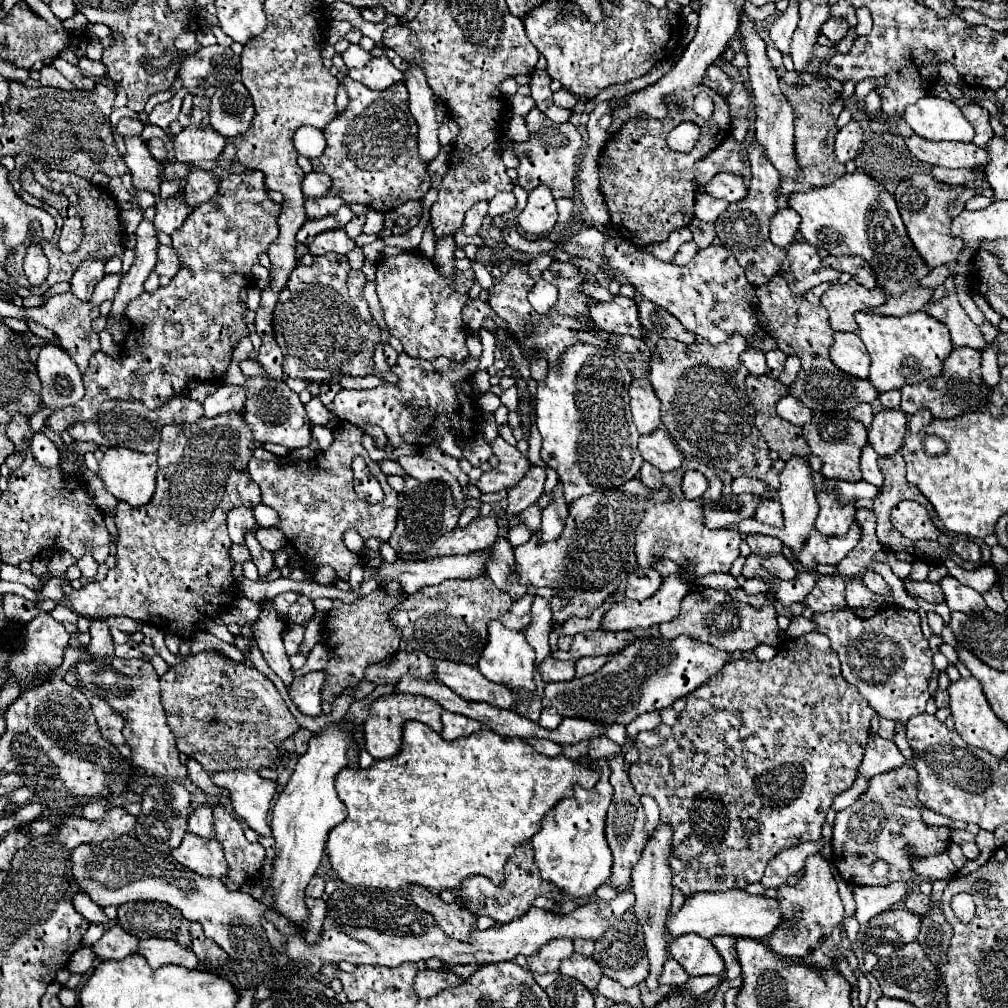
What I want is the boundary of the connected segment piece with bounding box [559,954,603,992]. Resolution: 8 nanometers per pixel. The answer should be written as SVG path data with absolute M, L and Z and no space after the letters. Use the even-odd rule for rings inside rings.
M571 954L563 966L559 966L559 972L565 974L565 976L571 976L571 978L577 978L581 984L585 984L585 988L589 988L591 992L597 988L597 982L599 978L603 976L601 974L601 968L599 964L595 964L595 960L591 958L583 958L579 954Z

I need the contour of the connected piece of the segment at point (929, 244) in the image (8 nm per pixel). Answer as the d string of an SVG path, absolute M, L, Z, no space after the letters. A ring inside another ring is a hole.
M927 172L923 176L909 176L909 180L901 180L901 184L897 184L893 188L891 194L897 200L907 234L913 240L917 252L921 252L921 256L925 256L925 262L931 268L941 266L951 260L957 260L957 256L965 244L951 236L949 224L965 208L965 202L973 194L980 193L988 198L992 198L994 195L991 188L975 190L975 188L967 188L967 186L949 186L949 184L937 182Z

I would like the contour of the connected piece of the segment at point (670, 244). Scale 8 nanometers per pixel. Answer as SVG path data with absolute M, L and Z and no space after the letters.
M679 228L675 234L669 236L669 240L665 240L665 242L661 242L661 244L651 244L651 246L639 248L639 250L645 252L645 254L651 254L651 256L663 260L663 262L673 262L679 246L681 246L683 242L687 242L687 240L691 240L689 228Z

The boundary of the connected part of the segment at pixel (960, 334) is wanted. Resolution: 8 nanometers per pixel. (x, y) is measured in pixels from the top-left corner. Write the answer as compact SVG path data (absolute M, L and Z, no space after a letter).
M949 276L945 280L947 296L943 296L935 304L927 304L925 312L949 328L951 340L955 346L971 346L975 350L985 350L987 342L983 338L983 334L979 332L979 326L961 308L957 294L955 294L955 282L953 280L955 280L953 276Z

